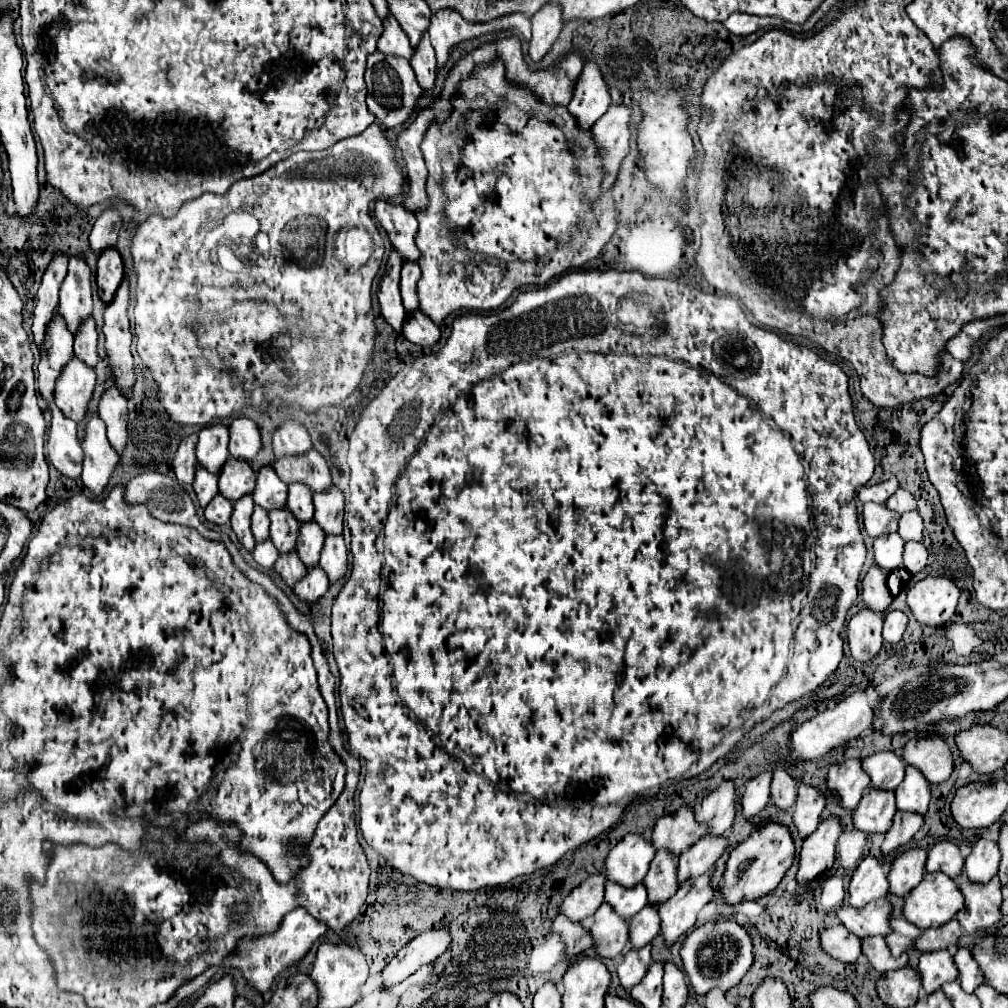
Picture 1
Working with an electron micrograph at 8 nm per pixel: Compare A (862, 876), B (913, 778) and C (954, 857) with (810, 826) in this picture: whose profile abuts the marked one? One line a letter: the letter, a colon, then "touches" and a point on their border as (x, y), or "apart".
A: apart
B: apart
C: apart

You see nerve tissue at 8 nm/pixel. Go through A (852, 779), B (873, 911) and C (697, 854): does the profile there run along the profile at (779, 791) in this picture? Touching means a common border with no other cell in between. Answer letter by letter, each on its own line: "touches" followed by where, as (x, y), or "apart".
A: apart
B: apart
C: apart

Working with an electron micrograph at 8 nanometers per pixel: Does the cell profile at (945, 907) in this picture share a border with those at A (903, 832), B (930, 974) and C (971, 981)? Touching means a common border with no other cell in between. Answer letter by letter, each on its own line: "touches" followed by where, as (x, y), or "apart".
A: apart
B: apart
C: apart

